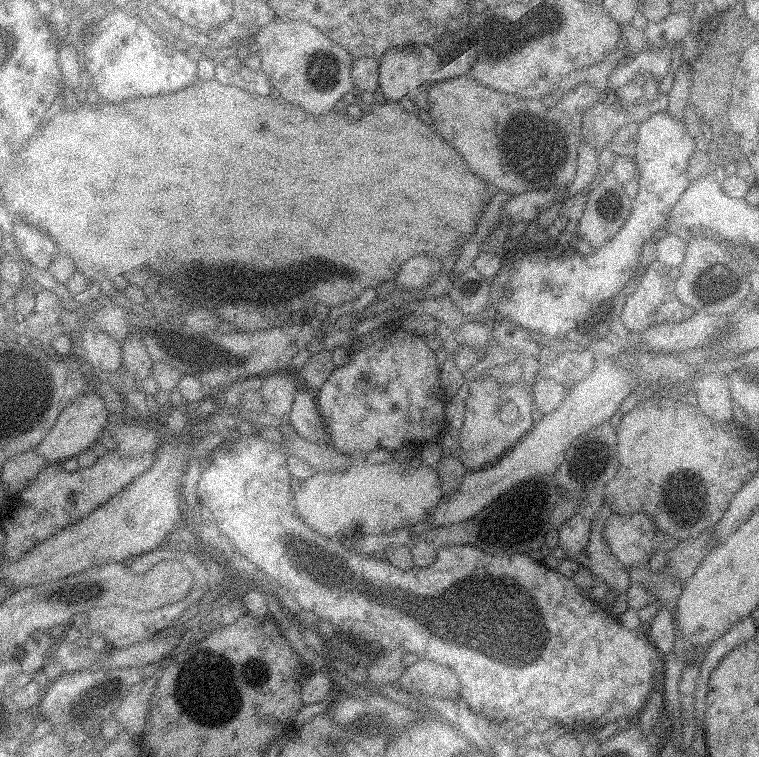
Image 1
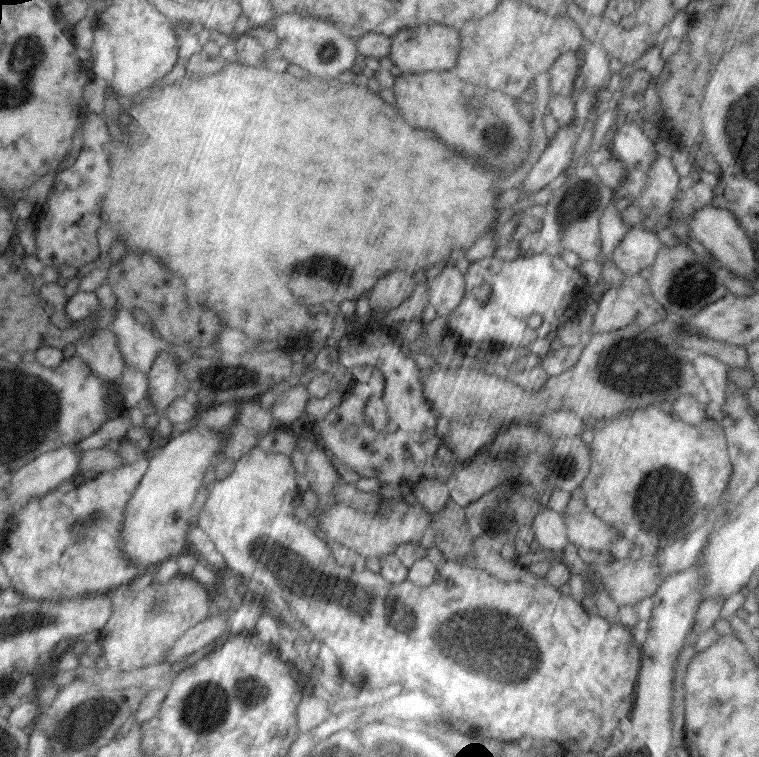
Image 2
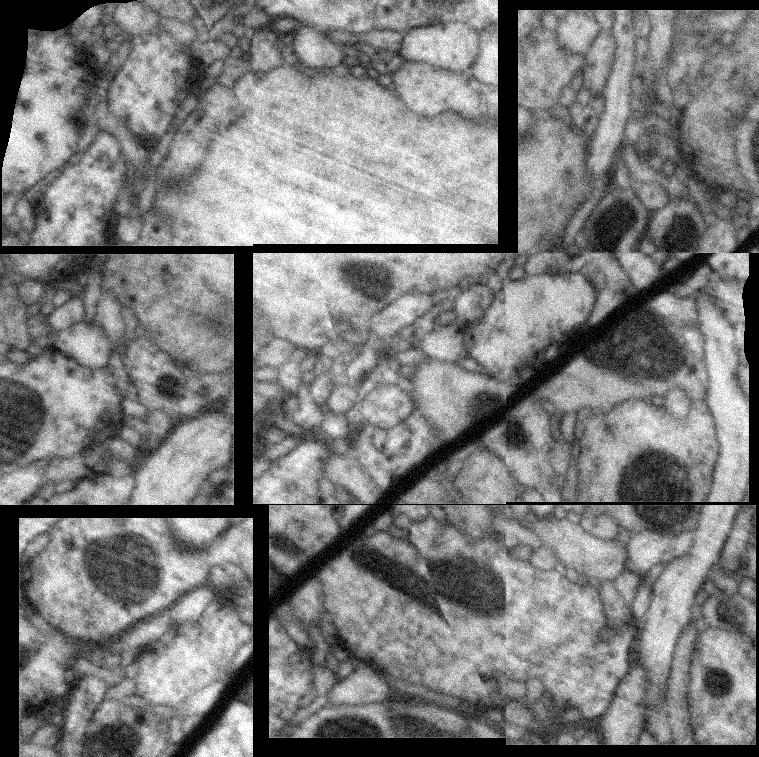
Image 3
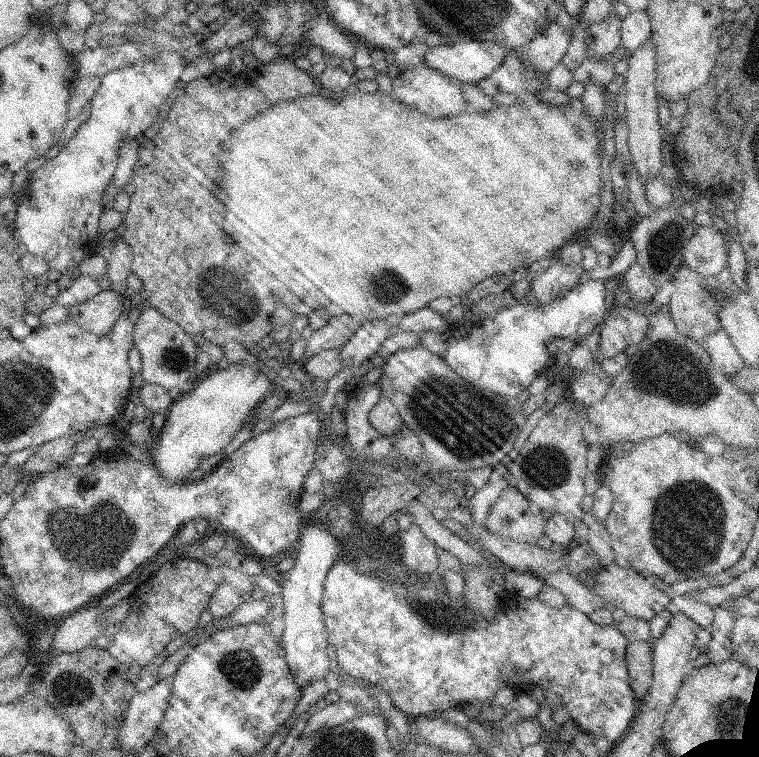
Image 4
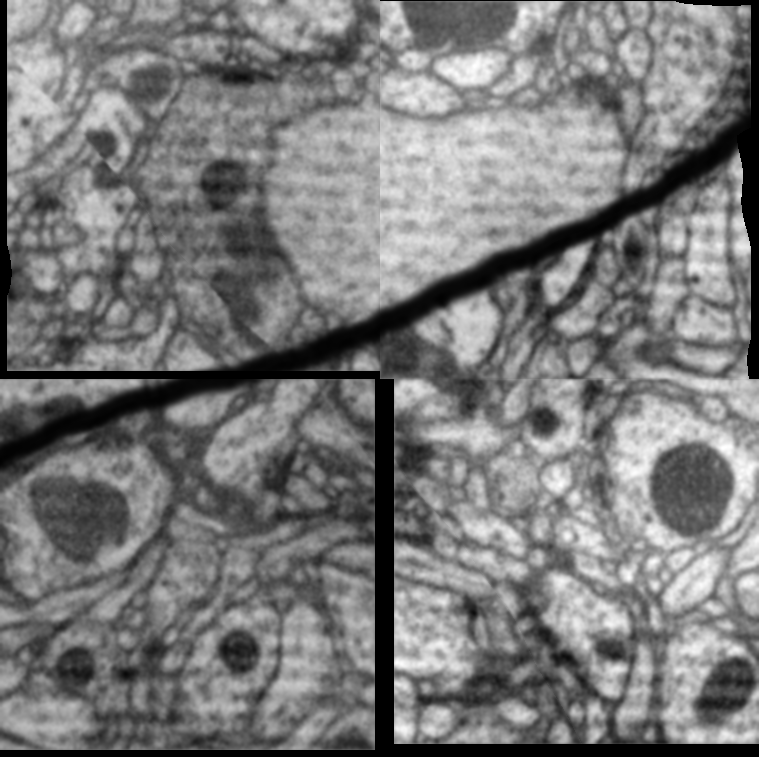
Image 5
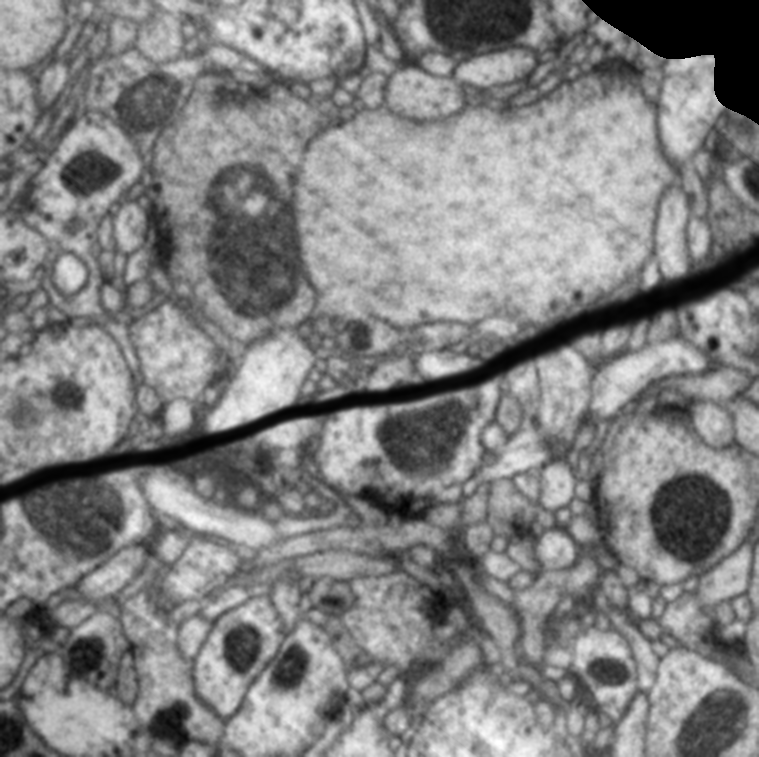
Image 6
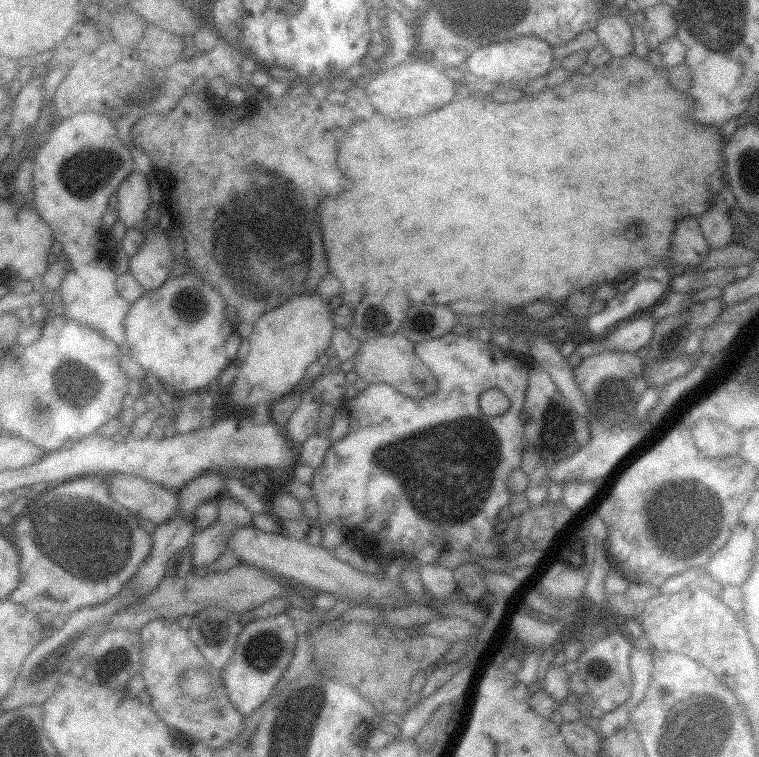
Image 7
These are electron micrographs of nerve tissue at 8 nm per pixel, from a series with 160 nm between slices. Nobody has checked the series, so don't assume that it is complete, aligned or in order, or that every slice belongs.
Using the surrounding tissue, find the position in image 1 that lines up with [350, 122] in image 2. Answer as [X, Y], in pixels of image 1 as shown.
[378, 125]

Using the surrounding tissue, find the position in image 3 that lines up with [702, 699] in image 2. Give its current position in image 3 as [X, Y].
[697, 680]

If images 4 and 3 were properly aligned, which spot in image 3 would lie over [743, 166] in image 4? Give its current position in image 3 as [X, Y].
[758, 173]

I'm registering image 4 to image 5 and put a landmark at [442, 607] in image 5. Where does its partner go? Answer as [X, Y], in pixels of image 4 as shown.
[424, 620]

